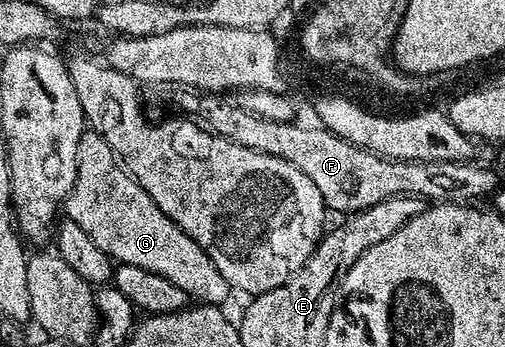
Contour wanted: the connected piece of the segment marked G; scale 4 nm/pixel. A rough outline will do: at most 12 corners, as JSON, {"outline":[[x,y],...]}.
{"outline":[[97,136],[64,214],[115,263],[195,303],[226,281]]}

